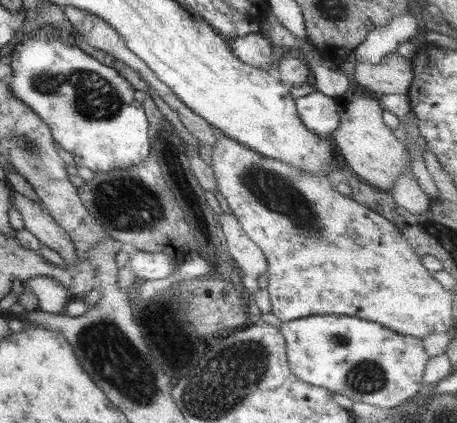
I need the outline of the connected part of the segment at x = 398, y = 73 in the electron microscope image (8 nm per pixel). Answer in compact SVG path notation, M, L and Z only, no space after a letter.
M397 51L387 54L378 64L364 63L359 59L353 62L353 80L370 94L409 93L413 81L413 59L406 58Z

